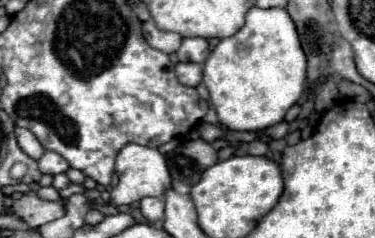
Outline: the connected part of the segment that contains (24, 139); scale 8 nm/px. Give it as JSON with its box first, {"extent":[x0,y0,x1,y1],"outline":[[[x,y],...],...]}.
{"extent":[16,128,44,160],"outline":[[[16,128],[16,140],[18,146],[34,160],[38,160],[44,154],[44,148],[40,146],[40,142],[36,140],[36,136],[32,132],[28,132],[26,128]]]}

